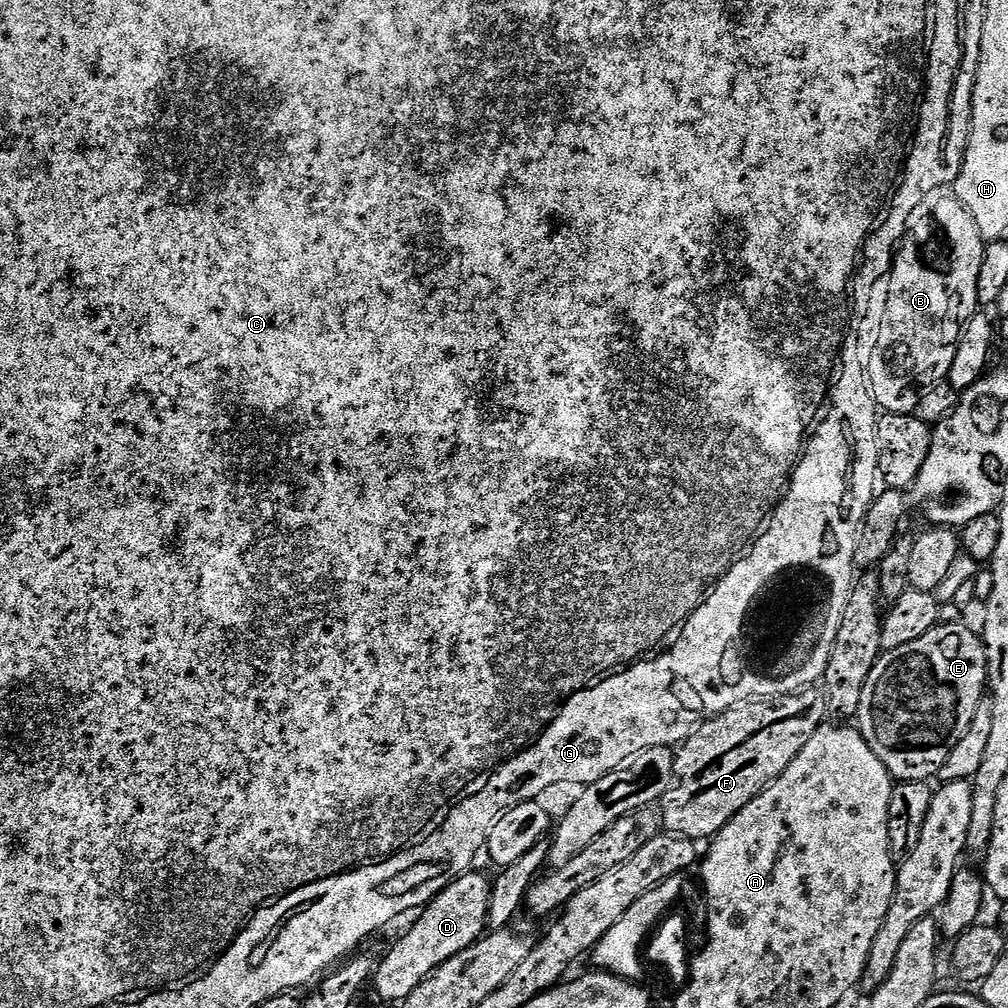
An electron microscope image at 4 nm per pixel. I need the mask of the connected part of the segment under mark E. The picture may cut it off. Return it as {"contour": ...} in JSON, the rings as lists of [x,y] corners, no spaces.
{"contour":[[[941,622],[931,628],[922,638],[914,638],[898,650],[881,651],[870,678],[866,678],[862,690],[862,702],[855,719],[862,738],[878,754],[882,766],[886,766],[893,781],[905,780],[931,781],[942,770],[946,758],[962,742],[974,722],[974,714],[985,699],[988,688],[988,651],[983,639],[976,636],[964,624]]]}

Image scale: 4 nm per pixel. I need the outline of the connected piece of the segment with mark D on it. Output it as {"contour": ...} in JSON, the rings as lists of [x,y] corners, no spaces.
{"contour":[[[469,870],[453,884],[443,888],[429,904],[425,904],[415,917],[417,920],[413,922],[412,929],[385,954],[384,961],[381,959],[377,963],[372,987],[379,998],[386,1002],[401,1003],[417,986],[424,983],[434,969],[442,966],[442,962],[454,958],[454,954],[462,954],[466,946],[485,935],[491,897],[489,877],[479,876],[476,870]]]}

